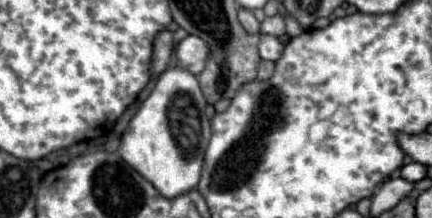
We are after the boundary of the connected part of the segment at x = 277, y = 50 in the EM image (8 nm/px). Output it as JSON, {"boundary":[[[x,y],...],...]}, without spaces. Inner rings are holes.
{"boundary":[[[262,34],[262,40],[260,40],[260,44],[258,44],[258,50],[260,50],[260,58],[276,62],[276,60],[282,56],[284,44],[282,44],[282,42],[280,42],[276,36]]]}

